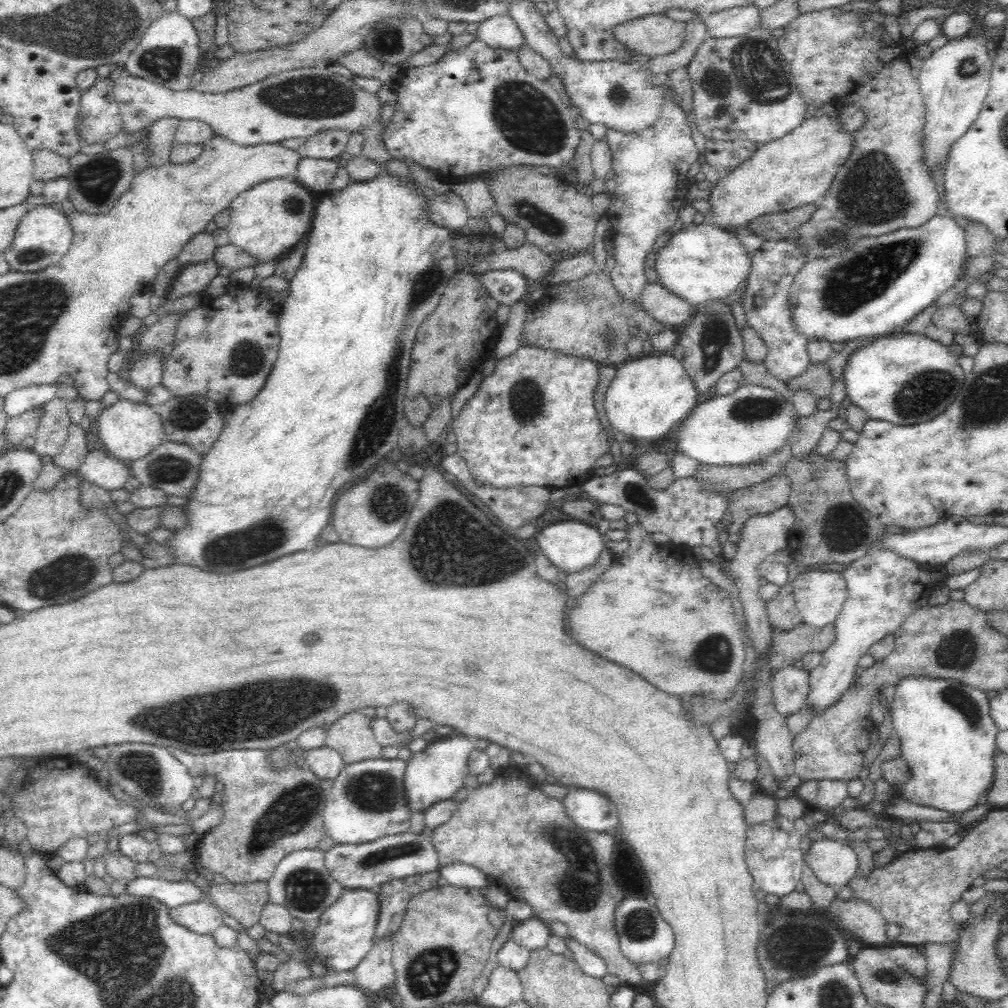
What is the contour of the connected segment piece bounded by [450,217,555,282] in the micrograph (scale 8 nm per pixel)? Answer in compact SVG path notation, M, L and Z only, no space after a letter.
M470 218L462 228L452 229L452 251L456 257L456 268L462 272L480 276L494 269L512 269L520 271L522 276L536 282L544 281L552 272L555 261L536 245L524 242L518 248L508 248L502 238L490 229L487 218Z

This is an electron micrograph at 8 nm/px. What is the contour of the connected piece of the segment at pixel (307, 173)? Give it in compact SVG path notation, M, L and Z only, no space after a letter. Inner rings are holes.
M302 157L293 179L310 191L326 191L342 163L339 159Z

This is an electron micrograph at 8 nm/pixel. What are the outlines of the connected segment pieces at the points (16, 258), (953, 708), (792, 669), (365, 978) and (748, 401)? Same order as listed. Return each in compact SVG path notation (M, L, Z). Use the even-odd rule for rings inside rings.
M49 203L32 206L21 219L12 244L3 250L9 270L15 272L37 272L47 266L56 264L68 251L73 241L73 231L68 223L68 216L57 204Z
M924 676L904 677L895 686L894 700L890 704L894 732L901 740L901 757L909 767L911 777L908 782L896 784L899 790L893 793L922 806L946 810L946 812L966 812L980 802L989 789L994 777L994 754L998 727L990 716L990 704L986 691L964 685L945 678Z
M795 665L786 666L771 679L774 705L780 715L789 717L806 707L810 693L808 671Z
M388 937L376 939L368 954L365 954L364 958L353 968L354 986L373 1001L376 1001L384 990L392 989L395 983L392 953L391 939Z
M746 384L740 385L732 394L711 392L696 404L672 435L677 436L678 452L701 464L752 464L770 456L774 450L780 450L786 442L789 444L799 418L793 402L786 401L778 392L761 385Z

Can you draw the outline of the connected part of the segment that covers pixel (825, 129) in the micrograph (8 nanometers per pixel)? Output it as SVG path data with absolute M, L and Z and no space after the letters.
M837 113L821 117L814 116L806 119L783 138L760 145L756 153L752 154L752 158L748 158L744 164L732 170L726 178L721 177L716 182L716 186L707 192L707 200L712 207L712 212L706 215L707 220L704 223L723 229L730 228L730 226L738 228L766 214L790 211L809 203L819 204L824 194L831 188L836 172L840 170L840 166L847 161L846 158L854 150L852 134L841 128L841 124L837 122L838 119Z

